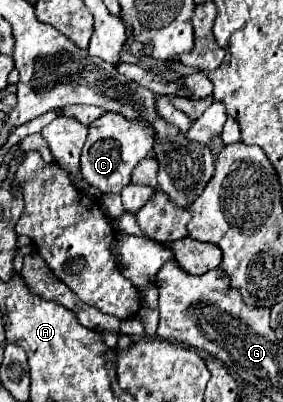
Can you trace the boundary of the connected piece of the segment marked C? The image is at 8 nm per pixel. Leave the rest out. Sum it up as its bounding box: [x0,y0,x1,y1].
[82,112,154,194]

